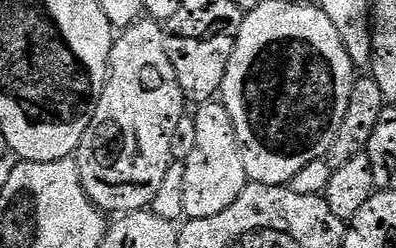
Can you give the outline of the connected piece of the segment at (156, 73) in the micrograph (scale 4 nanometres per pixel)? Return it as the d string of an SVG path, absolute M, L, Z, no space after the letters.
M139 18L115 38L106 87L76 152L84 193L107 216L147 210L154 202L156 189L160 189L160 181L164 181L164 173L168 173L184 104L181 89L164 70L169 65L166 36L157 22Z

